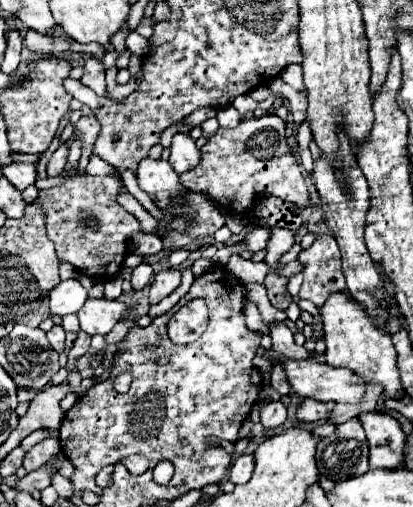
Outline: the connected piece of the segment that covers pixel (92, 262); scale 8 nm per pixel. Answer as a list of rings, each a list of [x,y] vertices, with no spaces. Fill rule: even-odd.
[[[73,176],[61,186],[41,190],[39,204],[47,222],[47,236],[55,244],[59,262],[75,266],[85,276],[91,278],[111,278],[119,272],[125,254],[127,242],[133,232],[139,232],[139,222],[117,204],[117,194],[121,192],[121,180],[115,176]],[[81,212],[95,214],[99,230],[89,230],[85,220],[79,218]]]

